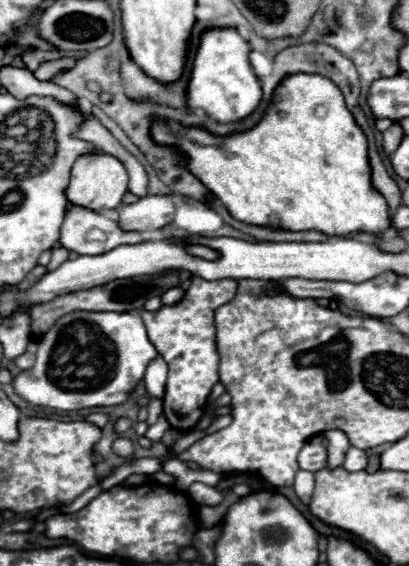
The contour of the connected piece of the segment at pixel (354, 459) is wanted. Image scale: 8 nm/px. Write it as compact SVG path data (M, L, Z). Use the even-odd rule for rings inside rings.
M356 447L348 449L346 461L344 461L344 469L348 469L348 471L362 471L366 467L368 467L368 455L366 455L366 451L356 449Z

